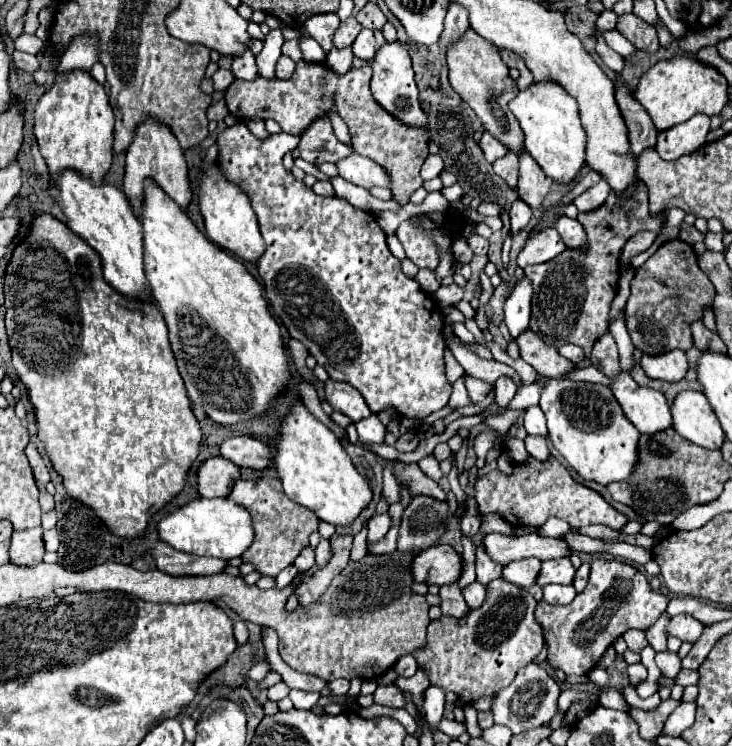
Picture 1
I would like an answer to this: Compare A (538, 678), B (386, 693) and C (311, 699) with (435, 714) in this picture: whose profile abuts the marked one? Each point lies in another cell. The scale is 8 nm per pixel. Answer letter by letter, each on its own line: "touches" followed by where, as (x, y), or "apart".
A: apart
B: apart
C: apart

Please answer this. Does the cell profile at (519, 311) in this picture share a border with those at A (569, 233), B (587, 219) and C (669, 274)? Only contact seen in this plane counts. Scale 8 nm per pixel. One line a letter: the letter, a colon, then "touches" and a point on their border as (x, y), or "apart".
A: apart
B: touches (530, 299)
C: apart

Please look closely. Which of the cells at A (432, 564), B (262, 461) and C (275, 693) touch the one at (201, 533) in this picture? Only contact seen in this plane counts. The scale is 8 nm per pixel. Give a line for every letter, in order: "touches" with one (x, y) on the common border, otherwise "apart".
A: apart
B: apart
C: apart

